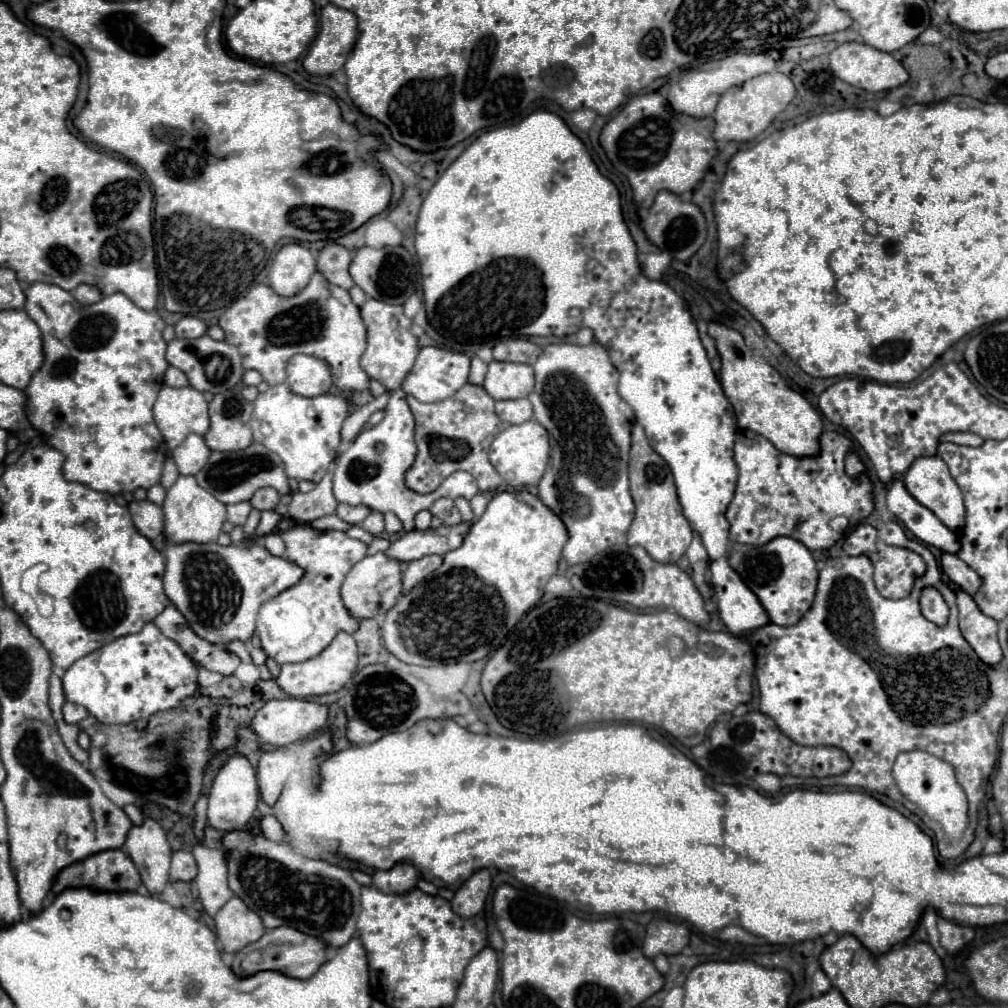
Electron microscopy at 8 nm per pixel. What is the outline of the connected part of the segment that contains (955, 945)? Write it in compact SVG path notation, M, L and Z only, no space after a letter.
M938 917L938 931L942 935L940 945L944 949L948 949L950 953L960 951L962 947L966 947L974 939L974 929L972 927L964 927L964 925L952 923L952 921L942 919L942 917Z

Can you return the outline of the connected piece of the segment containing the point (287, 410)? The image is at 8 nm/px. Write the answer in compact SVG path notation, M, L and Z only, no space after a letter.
M280 383L256 397L250 427L254 441L260 441L260 445L282 457L290 479L306 479L318 483L340 451L340 429L346 417L346 399L328 393L320 397L300 397L294 395L286 383Z

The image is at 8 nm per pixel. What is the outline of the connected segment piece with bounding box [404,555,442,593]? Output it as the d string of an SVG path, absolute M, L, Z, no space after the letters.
M426 555L422 559L410 561L404 571L404 593L408 593L408 589L412 589L416 583L420 583L428 573L438 569L440 565L442 565L440 555Z

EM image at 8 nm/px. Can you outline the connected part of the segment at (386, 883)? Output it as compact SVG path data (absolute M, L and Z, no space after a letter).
M396 865L396 869L374 873L374 887L382 893L404 895L416 887L416 881L418 873L412 869L412 865Z

